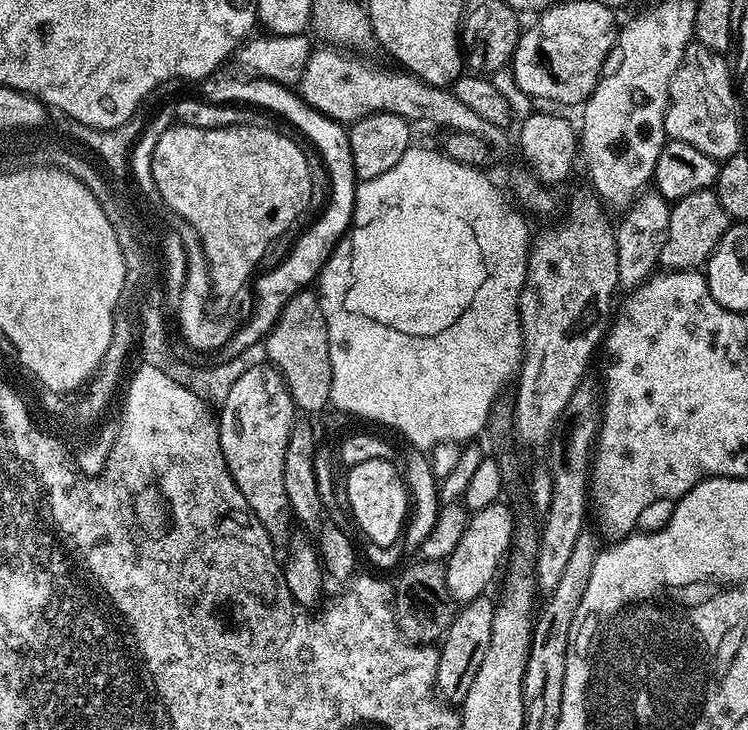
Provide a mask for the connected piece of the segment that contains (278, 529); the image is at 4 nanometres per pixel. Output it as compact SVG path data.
M257 362L230 386L230 394L219 405L220 449L232 480L242 490L242 498L250 510L262 522L266 534L273 542L293 539L294 517L288 507L286 482L282 482L288 435L292 433L294 417L298 409L293 404L288 388L280 373L264 362Z

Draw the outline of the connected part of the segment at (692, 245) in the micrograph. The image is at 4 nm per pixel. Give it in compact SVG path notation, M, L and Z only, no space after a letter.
M703 188L671 205L668 231L664 233L664 245L661 248L659 267L669 272L690 272L700 270L707 265L712 252L720 245L722 234L726 234L730 218L722 210L712 188Z

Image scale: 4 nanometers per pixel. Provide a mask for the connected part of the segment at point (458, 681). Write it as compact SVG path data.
M485 594L463 605L457 611L454 622L448 627L448 632L439 645L440 657L435 691L439 699L449 705L463 704L466 693L470 691L470 682L474 682L474 674L478 674L478 666L482 666L482 658L486 658L486 650L490 646L490 630L494 630L494 614L497 607L490 597L491 595Z

